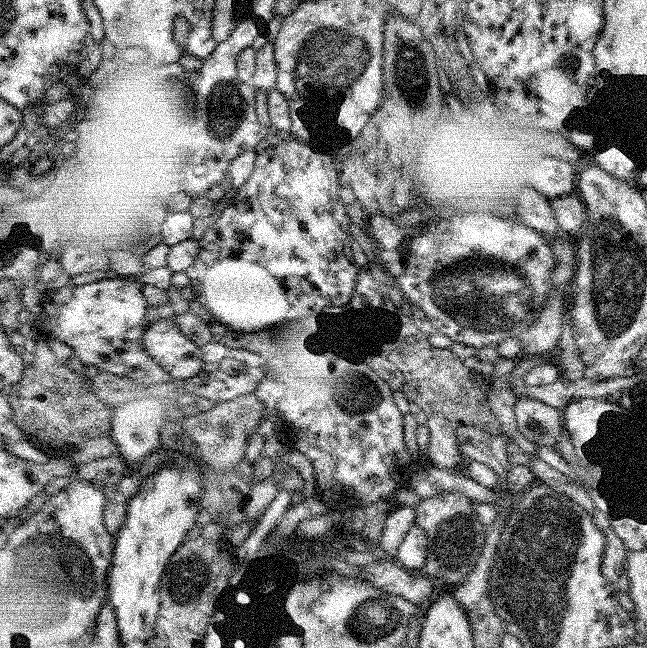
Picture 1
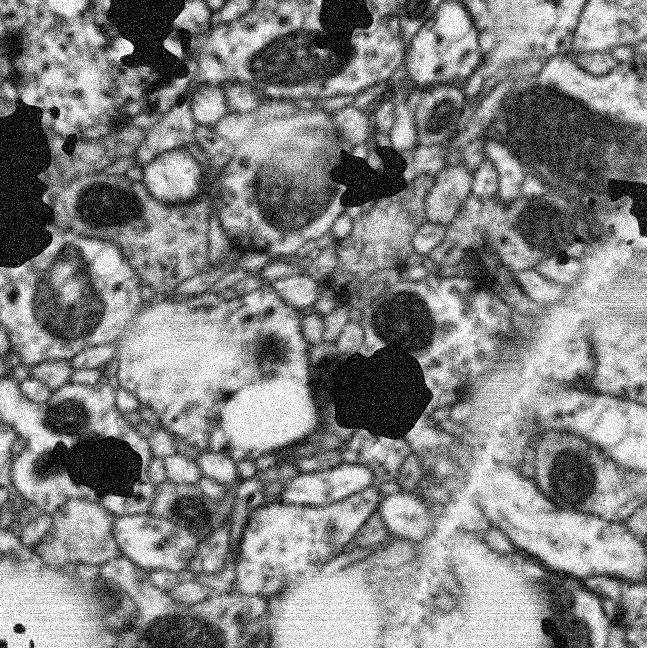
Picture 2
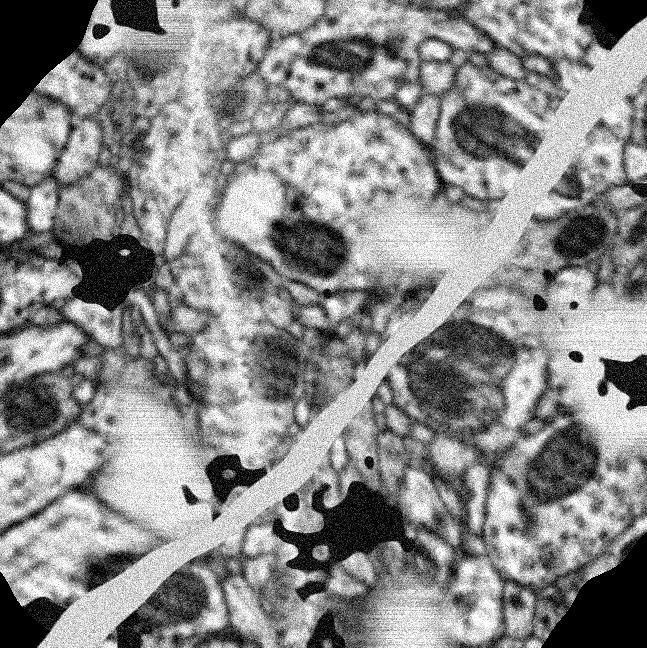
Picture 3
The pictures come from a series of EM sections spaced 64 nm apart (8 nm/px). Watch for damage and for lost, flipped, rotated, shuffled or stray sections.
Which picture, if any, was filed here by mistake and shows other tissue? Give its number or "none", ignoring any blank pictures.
none

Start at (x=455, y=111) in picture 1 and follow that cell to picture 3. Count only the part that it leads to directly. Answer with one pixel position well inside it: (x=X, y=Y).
(x=566, y=498)

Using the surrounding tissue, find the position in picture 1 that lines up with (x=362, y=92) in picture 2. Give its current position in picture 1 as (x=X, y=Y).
(x=570, y=350)

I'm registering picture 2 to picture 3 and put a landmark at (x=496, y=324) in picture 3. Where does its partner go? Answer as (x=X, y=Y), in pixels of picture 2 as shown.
(x=243, y=198)

